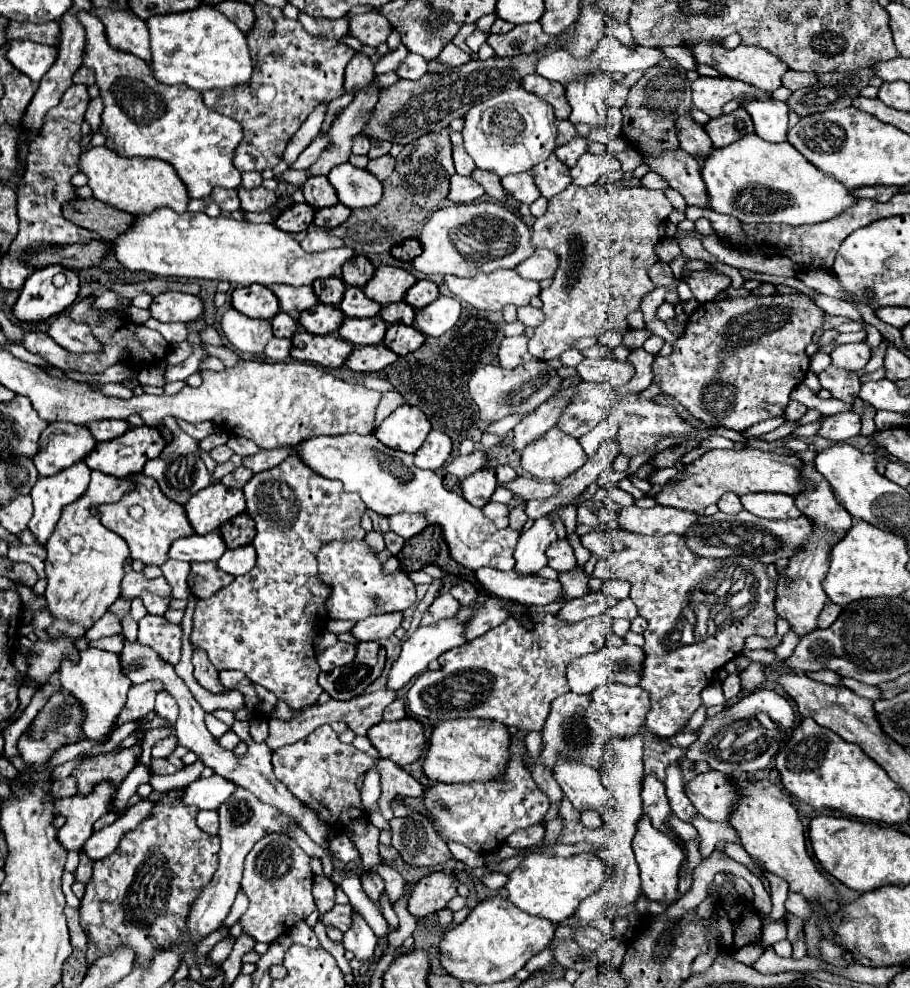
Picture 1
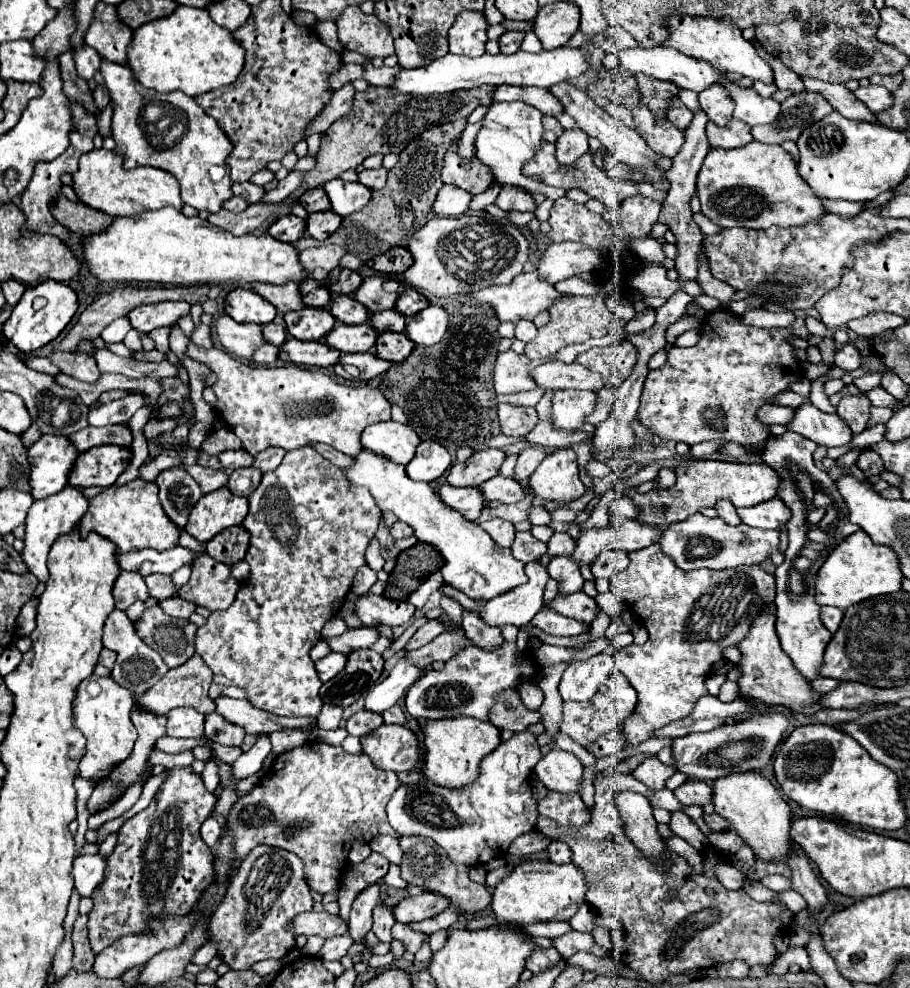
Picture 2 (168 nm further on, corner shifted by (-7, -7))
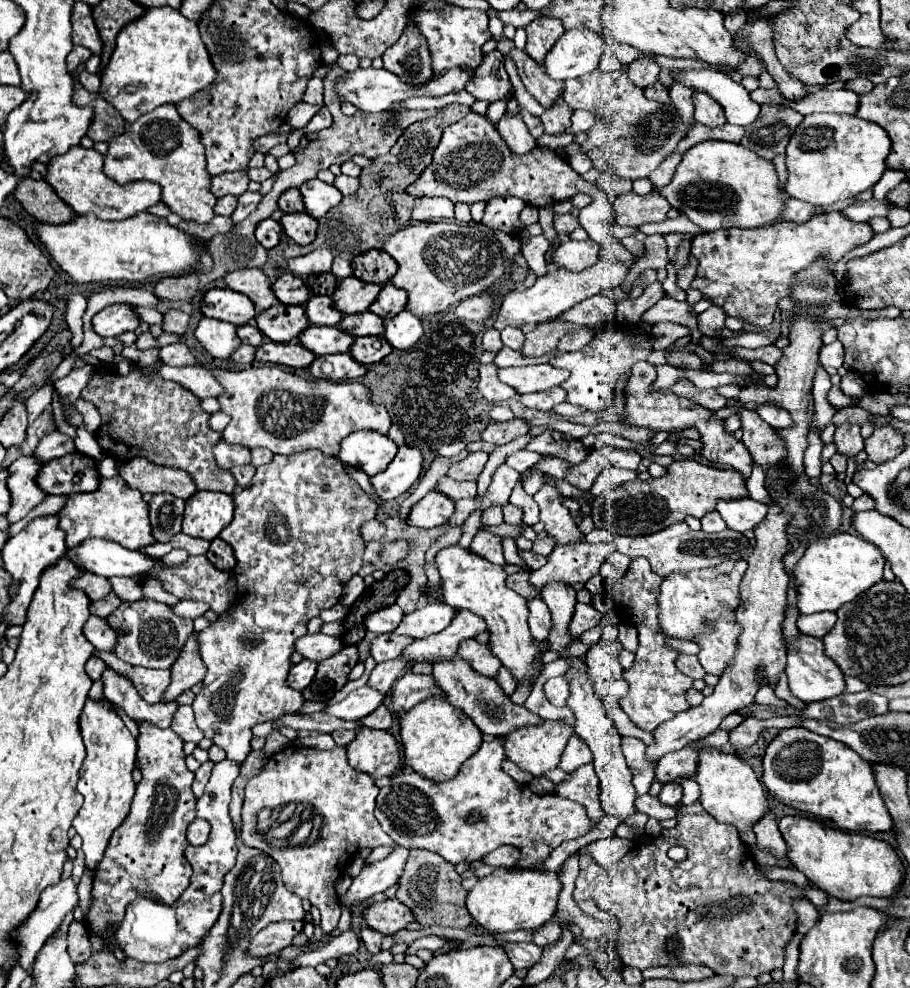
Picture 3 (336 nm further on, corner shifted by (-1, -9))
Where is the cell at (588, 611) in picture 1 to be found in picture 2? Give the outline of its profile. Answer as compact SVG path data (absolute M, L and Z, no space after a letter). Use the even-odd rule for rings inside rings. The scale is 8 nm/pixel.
M542 608L532 618L532 624L538 626L540 630L544 630L546 634L552 634L552 636L578 636L584 630L590 630L588 626L584 626L584 622L576 622L574 618L560 616L548 608Z

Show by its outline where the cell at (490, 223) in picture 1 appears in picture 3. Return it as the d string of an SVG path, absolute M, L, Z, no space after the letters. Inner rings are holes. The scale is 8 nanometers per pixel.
M418 222L392 234L384 242L382 250L398 264L398 272L390 282L396 284L396 288L406 290L406 310L418 318L444 312L448 306L462 302L466 296L470 298L488 290L496 280L504 278L508 268L500 242L492 236L492 232L478 224Z

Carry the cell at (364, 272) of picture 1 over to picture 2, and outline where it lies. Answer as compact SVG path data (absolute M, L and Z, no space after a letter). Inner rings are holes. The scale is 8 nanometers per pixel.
M336 268L334 282L328 282L328 286L332 294L354 294L360 282L364 282L364 278L358 272L348 268Z

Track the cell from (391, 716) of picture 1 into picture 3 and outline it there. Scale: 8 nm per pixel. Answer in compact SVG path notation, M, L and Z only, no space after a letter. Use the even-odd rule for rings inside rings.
M382 706L382 708L376 708L370 716L364 716L364 718L360 720L360 724L362 724L362 726L366 726L366 728L388 730L388 728L392 726L392 714L388 712L388 708L386 708L386 706Z

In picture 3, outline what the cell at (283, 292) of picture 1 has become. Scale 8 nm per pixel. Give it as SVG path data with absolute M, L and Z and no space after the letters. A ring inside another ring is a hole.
M242 268L242 270L228 272L224 276L224 282L228 284L230 290L248 296L258 306L258 312L270 308L272 304L278 304L270 288L272 282L260 268Z

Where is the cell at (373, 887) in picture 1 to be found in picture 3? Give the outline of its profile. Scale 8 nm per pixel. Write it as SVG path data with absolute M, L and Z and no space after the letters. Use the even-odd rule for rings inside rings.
M362 926L360 940L362 940L364 948L366 948L370 954L378 954L378 952L380 952L380 944L382 944L382 936L380 936L380 932L374 932L372 928Z

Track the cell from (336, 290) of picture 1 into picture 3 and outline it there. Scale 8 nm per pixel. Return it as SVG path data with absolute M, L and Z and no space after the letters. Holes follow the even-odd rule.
M282 274L272 284L272 290L274 290L274 296L278 298L280 304L296 304L296 306L302 306L310 298L308 286L300 278L296 278L292 274Z

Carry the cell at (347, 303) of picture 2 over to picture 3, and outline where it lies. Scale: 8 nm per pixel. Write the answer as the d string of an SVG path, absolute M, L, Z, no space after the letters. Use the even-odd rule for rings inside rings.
M310 296L304 304L304 312L308 322L318 326L336 326L342 318L342 314L334 308L330 296Z

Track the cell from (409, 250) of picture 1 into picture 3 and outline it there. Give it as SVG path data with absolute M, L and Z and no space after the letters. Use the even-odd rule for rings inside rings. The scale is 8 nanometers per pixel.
M370 250L352 260L352 270L354 276L364 282L386 284L396 272L396 262L382 250Z

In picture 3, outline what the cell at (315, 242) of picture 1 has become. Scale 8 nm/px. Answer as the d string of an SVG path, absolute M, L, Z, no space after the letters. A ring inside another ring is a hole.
M318 248L310 254L304 254L304 256L298 256L298 258L292 258L288 260L288 270L294 274L294 276L308 276L308 274L322 274L322 272L330 272L330 266L332 266L332 252L326 250L326 248Z

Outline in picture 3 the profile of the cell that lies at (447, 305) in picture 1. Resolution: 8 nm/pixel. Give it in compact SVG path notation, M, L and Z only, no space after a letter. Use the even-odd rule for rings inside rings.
M402 310L398 316L390 320L384 320L384 338L392 348L408 350L420 340L422 334L424 334L422 322L408 310Z

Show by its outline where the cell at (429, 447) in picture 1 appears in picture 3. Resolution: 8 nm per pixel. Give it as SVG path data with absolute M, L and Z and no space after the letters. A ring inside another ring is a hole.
M400 446L398 454L388 464L388 468L372 476L370 482L376 496L388 502L410 490L418 482L420 472L422 472L422 454L416 448Z

